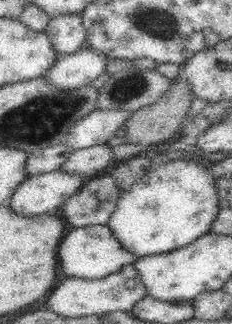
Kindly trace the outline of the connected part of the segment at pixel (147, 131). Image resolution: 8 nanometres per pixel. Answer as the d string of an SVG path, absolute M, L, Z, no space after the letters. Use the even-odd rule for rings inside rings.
M184 82L171 84L170 89L156 103L142 107L131 114L120 133L123 136L122 144L144 144L150 147L168 140L180 129L191 102L193 102L193 93L188 84Z

